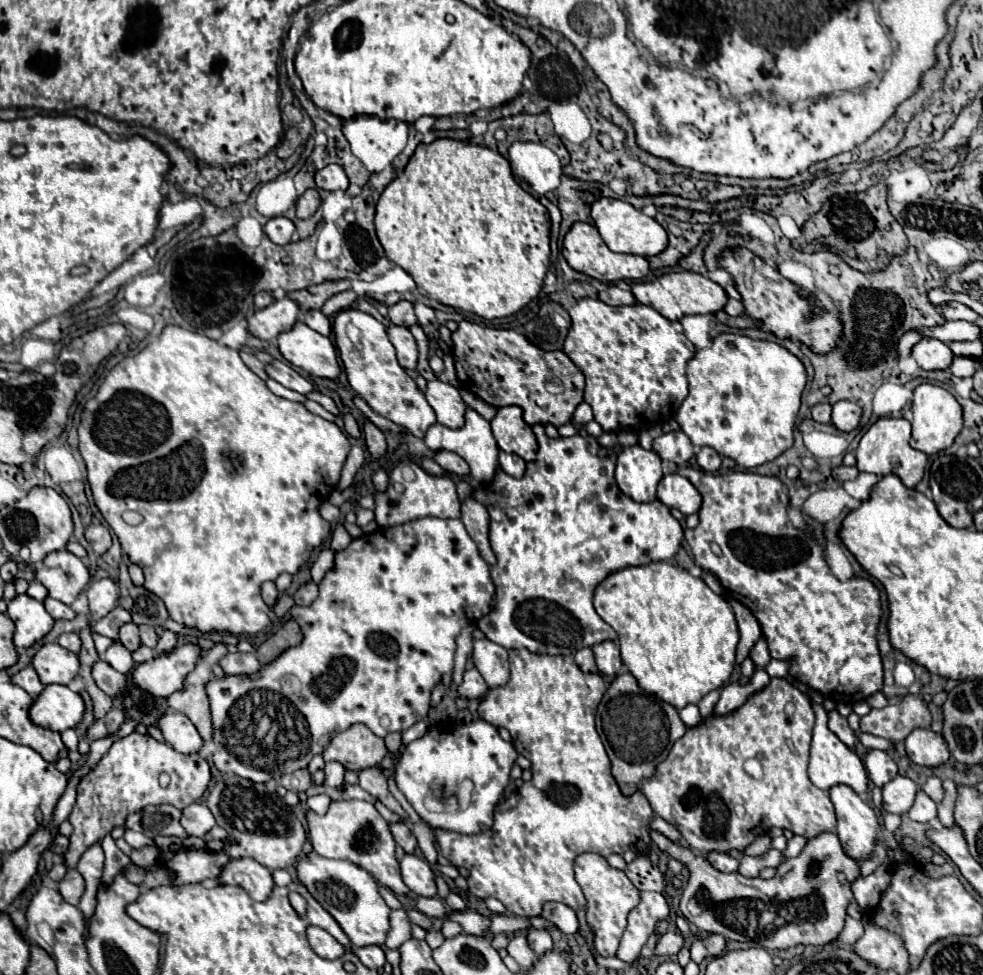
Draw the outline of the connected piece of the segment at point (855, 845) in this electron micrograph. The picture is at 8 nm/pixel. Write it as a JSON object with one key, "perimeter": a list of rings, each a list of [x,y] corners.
{"perimeter":[[[844,784],[830,788],[830,800],[836,808],[838,838],[844,852],[856,860],[868,858],[878,840],[878,818],[872,806]]]}

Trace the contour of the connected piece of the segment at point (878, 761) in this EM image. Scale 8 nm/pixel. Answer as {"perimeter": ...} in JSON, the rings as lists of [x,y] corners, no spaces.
{"perimeter":[[[870,750],[864,758],[864,766],[866,766],[870,780],[878,788],[882,788],[886,782],[890,782],[892,778],[898,776],[898,768],[896,768],[894,760],[882,750]]]}

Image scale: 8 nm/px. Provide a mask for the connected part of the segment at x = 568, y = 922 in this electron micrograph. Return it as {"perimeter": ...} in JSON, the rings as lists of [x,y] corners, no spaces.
{"perimeter":[[[548,902],[544,904],[544,912],[542,916],[546,920],[550,920],[560,932],[564,934],[574,934],[578,930],[578,918],[576,912],[572,908],[568,908],[566,904],[560,902]]]}

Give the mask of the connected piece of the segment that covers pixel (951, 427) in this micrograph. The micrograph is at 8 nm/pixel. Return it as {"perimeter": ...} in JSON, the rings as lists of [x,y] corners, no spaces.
{"perimeter":[[[920,384],[914,390],[912,400],[912,440],[910,446],[924,452],[924,454],[936,454],[940,450],[946,450],[952,446],[954,438],[958,436],[962,428],[962,408],[958,400],[944,388],[932,386],[932,384]]]}

